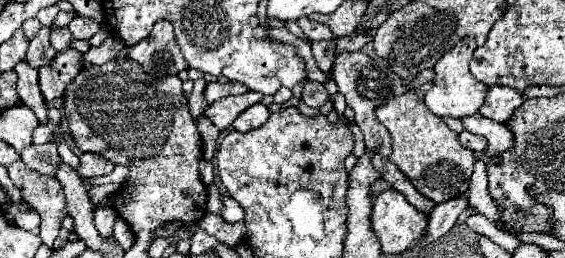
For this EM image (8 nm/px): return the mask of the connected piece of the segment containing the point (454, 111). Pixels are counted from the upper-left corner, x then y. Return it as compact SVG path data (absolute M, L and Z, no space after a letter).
M463 38L461 42L457 42L449 54L445 54L437 64L435 64L435 82L433 88L425 94L425 102L427 108L437 114L437 116L451 116L451 118L465 118L465 116L473 116L479 112L479 108L485 104L487 98L487 86L483 86L481 82L477 82L471 72L469 72L469 62L471 56L475 52L477 44L475 38Z

